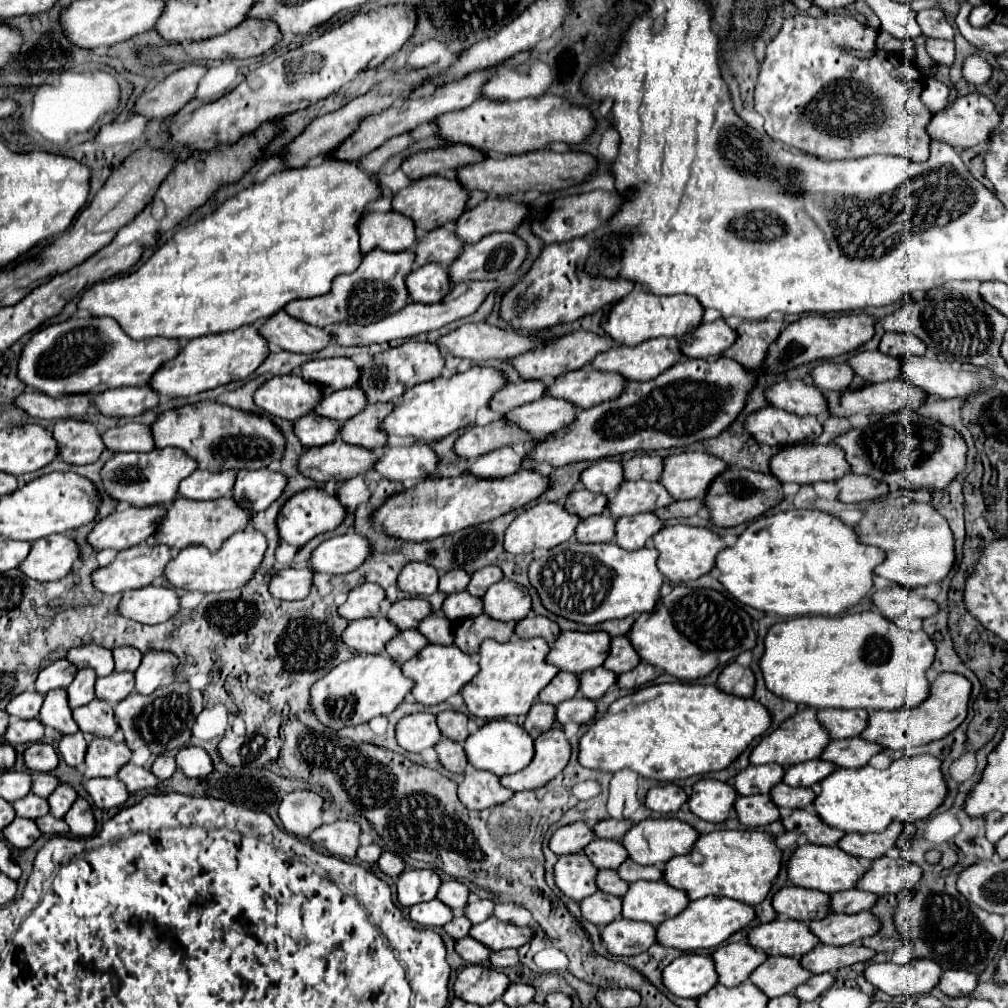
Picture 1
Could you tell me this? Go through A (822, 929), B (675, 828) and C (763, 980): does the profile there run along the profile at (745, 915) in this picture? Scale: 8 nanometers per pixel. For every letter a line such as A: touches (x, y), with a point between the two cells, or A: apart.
A: apart
B: apart
C: apart

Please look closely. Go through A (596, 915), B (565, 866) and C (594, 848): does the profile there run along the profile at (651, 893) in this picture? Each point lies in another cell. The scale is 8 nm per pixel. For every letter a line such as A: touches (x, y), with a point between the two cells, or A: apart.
A: touches (621, 907)
B: apart
C: apart

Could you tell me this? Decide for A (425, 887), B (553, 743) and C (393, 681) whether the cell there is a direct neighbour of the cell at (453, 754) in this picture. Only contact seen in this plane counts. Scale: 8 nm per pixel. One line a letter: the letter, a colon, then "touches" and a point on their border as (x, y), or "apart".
A: apart
B: apart
C: apart

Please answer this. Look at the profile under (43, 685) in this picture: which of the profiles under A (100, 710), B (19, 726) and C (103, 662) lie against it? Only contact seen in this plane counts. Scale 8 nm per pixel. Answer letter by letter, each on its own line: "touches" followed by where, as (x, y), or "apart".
A: apart
B: apart
C: touches (71, 662)

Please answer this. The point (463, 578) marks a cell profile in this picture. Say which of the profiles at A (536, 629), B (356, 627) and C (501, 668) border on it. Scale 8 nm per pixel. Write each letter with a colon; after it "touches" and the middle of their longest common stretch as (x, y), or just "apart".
A: apart
B: apart
C: apart

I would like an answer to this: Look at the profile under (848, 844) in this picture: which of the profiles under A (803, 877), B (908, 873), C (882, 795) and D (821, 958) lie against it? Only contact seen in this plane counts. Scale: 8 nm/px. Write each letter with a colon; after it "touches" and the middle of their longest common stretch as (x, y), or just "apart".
A: touches (849, 852)
B: touches (877, 858)
C: touches (876, 832)
D: apart

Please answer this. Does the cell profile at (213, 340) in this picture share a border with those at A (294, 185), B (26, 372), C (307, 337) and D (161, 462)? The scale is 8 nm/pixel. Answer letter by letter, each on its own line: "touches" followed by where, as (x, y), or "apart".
A: touches (221, 331)
B: touches (165, 362)
C: touches (265, 337)
D: apart

